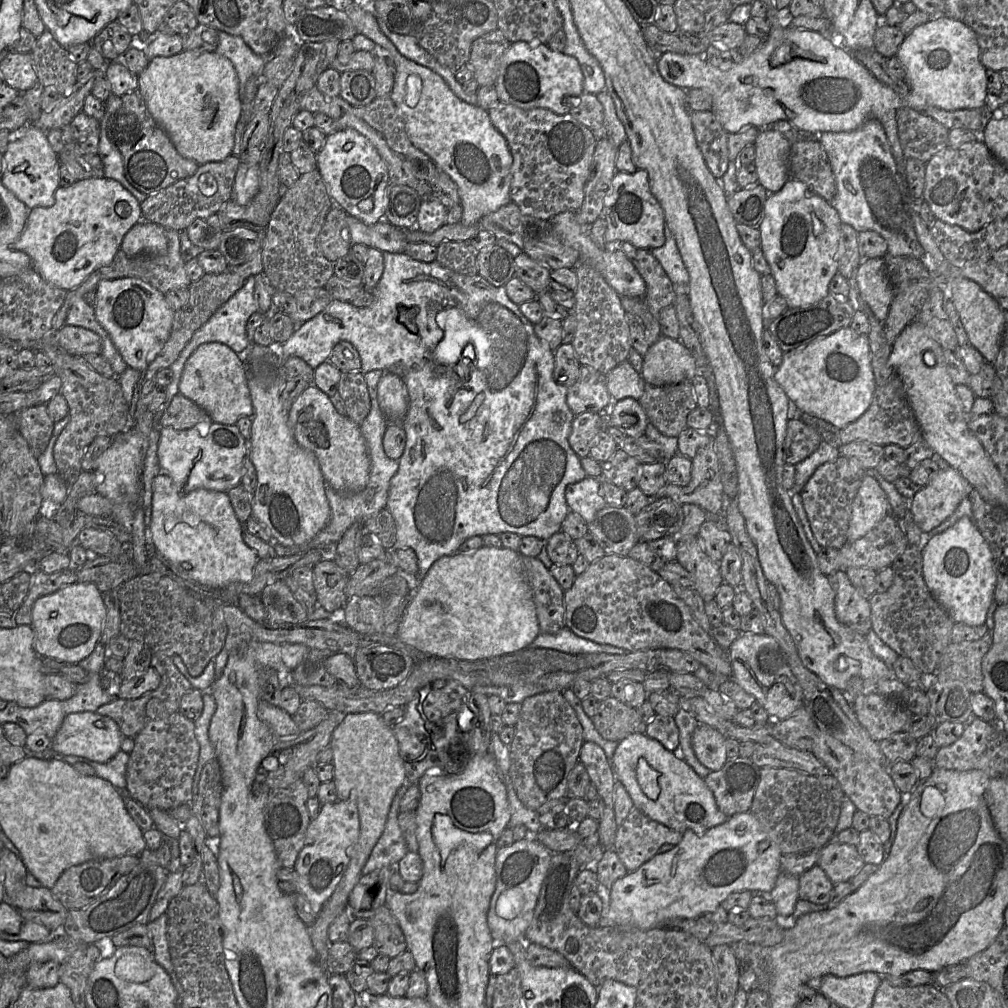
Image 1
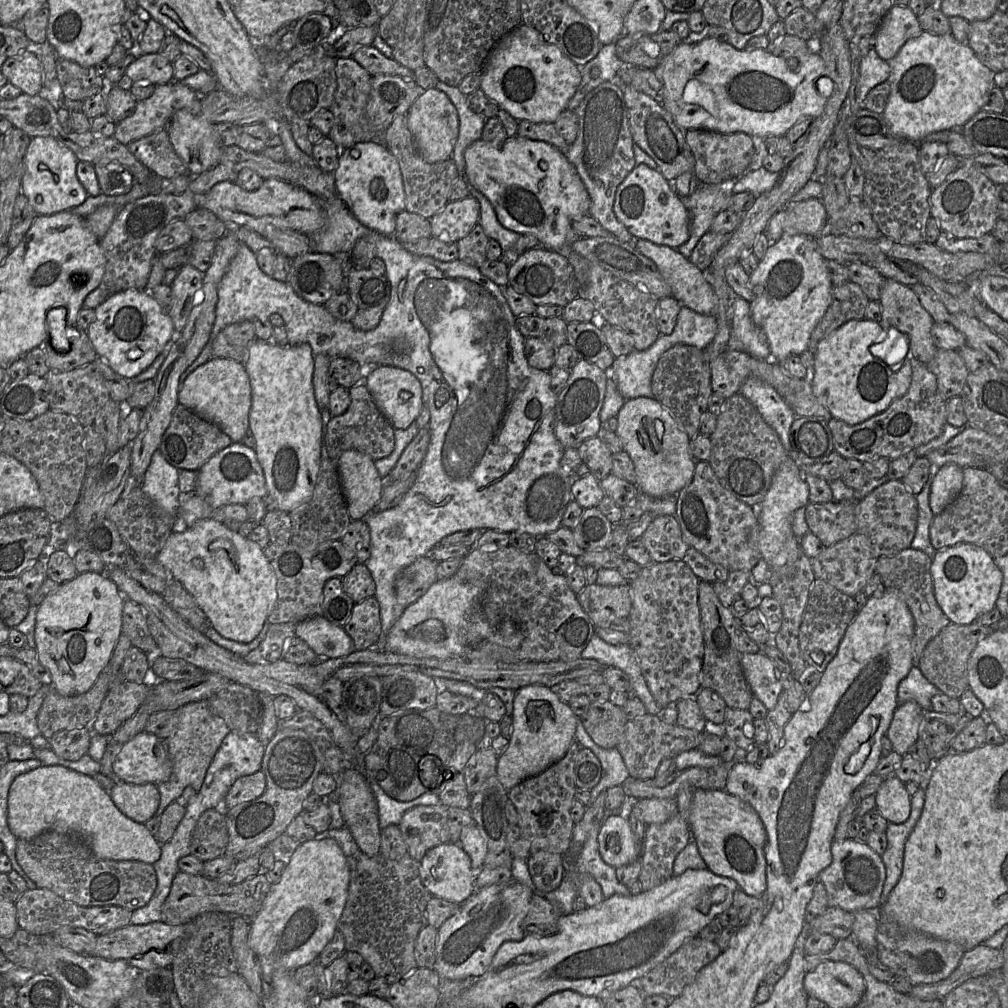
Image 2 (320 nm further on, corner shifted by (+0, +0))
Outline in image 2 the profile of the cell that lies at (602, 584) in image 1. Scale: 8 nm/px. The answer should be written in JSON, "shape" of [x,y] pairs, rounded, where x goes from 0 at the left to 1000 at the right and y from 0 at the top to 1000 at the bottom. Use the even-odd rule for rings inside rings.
{"shape":[[[625,578],[616,581],[582,579],[572,591],[590,623],[603,622],[610,614],[622,613],[627,603]]]}

